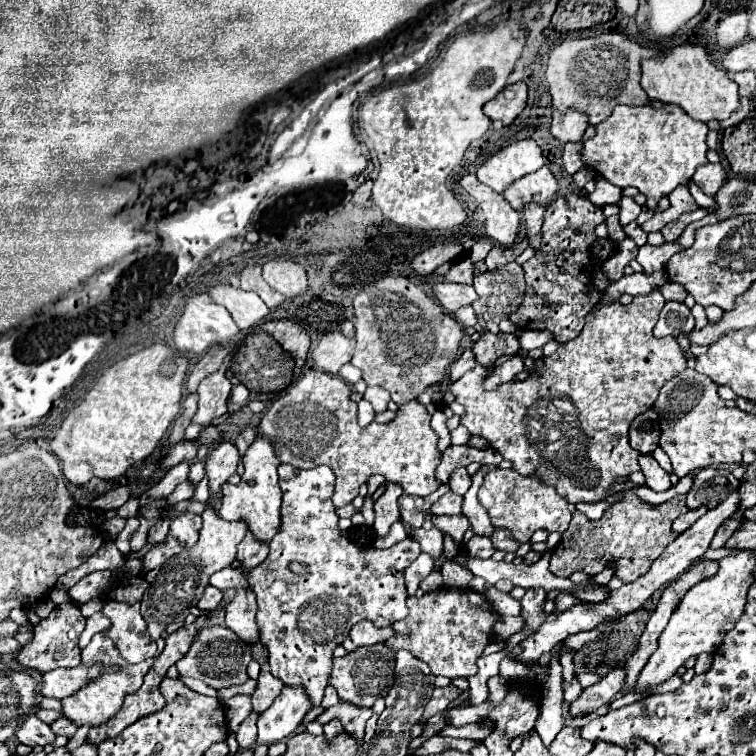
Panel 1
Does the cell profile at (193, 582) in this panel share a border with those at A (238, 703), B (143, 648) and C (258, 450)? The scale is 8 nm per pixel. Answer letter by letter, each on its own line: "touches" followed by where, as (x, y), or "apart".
A: apart
B: touches (145, 623)
C: touches (232, 520)

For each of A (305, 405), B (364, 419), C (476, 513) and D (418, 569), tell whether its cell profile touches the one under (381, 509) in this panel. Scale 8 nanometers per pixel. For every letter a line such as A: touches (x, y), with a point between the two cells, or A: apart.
A: touches (396, 484)
B: apart
C: apart
D: apart

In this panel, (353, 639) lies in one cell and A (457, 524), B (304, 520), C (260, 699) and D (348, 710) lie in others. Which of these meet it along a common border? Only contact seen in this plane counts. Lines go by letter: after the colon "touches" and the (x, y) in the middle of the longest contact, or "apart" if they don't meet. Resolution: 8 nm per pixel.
A: apart
B: touches (369, 621)
C: apart
D: apart

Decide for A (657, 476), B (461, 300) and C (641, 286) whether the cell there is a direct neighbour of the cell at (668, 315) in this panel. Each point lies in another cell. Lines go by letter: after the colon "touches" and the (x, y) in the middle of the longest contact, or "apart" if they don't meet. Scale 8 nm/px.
A: apart
B: apart
C: apart

